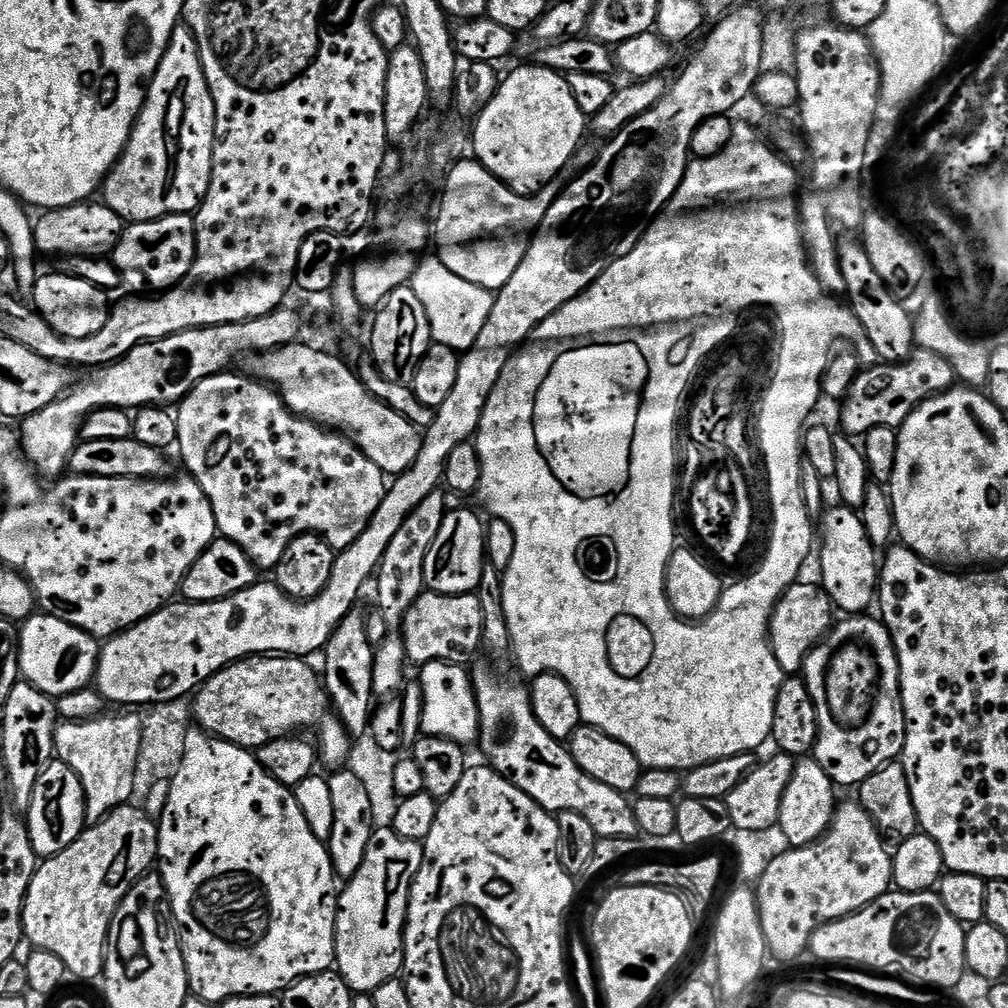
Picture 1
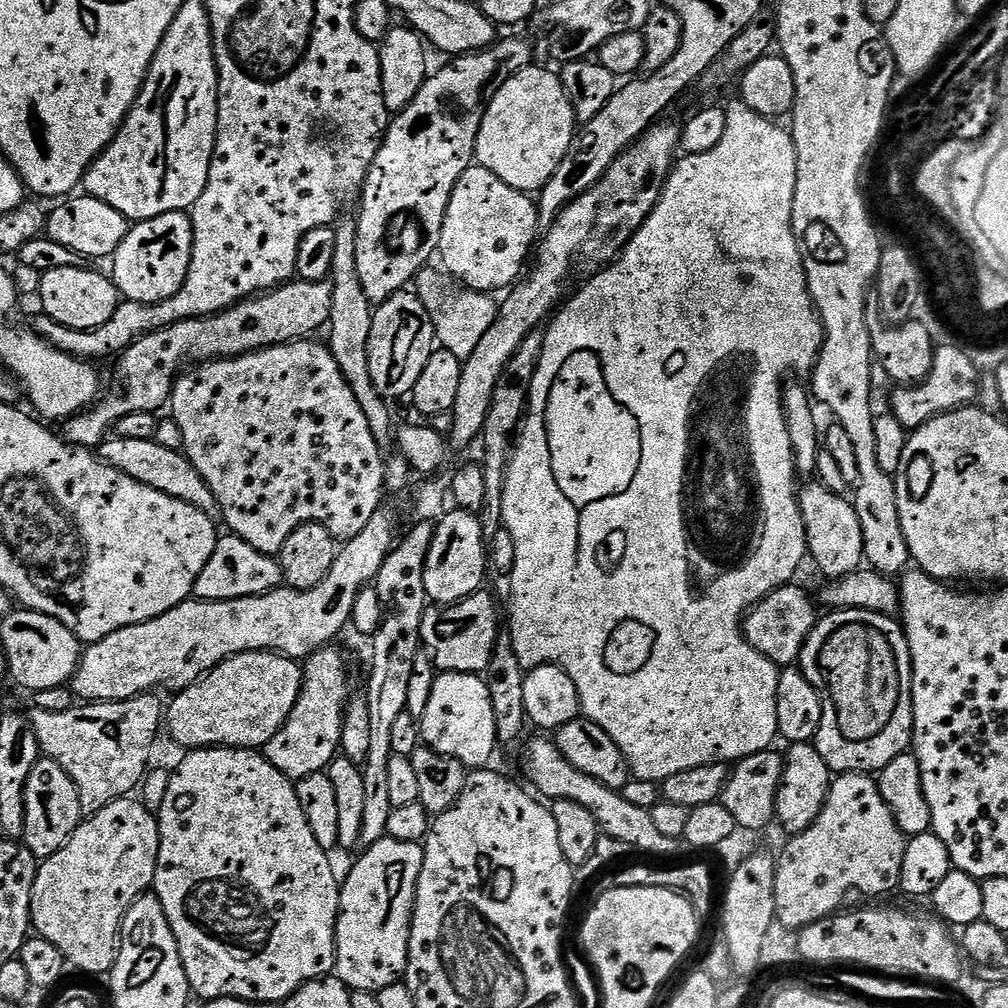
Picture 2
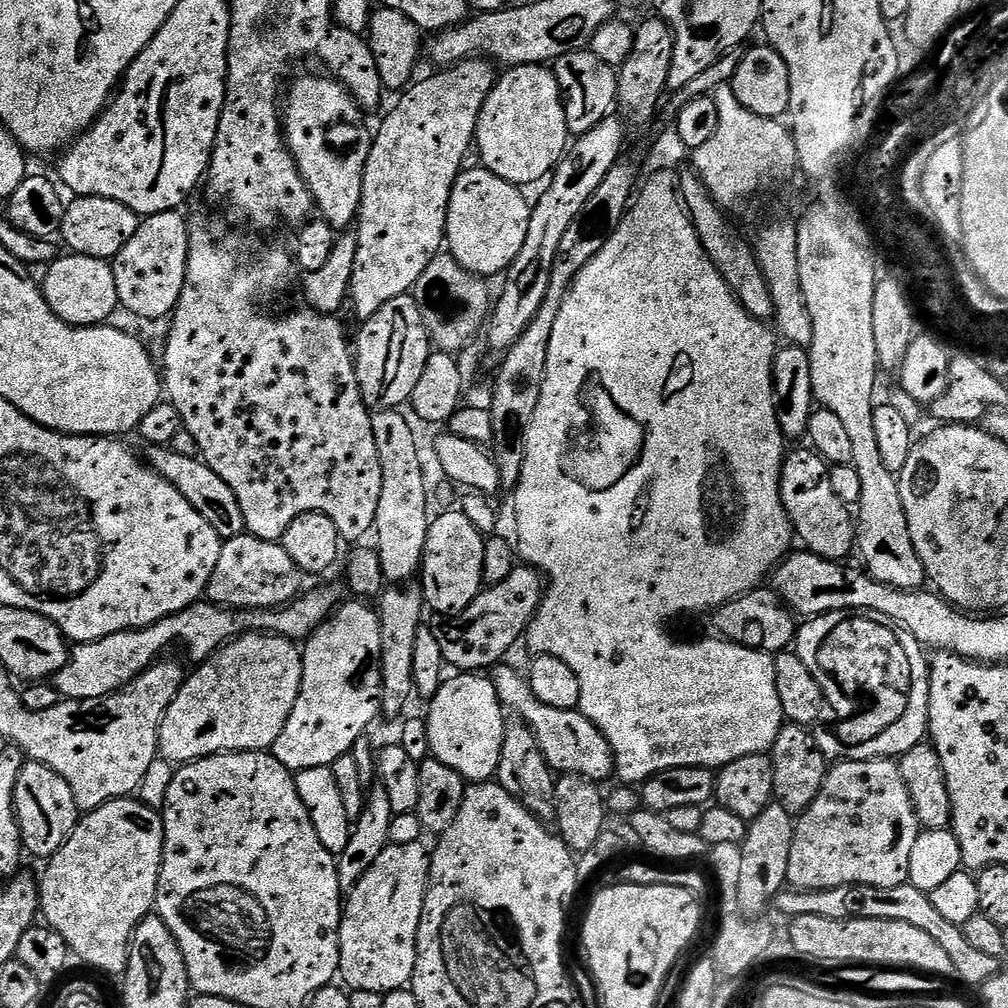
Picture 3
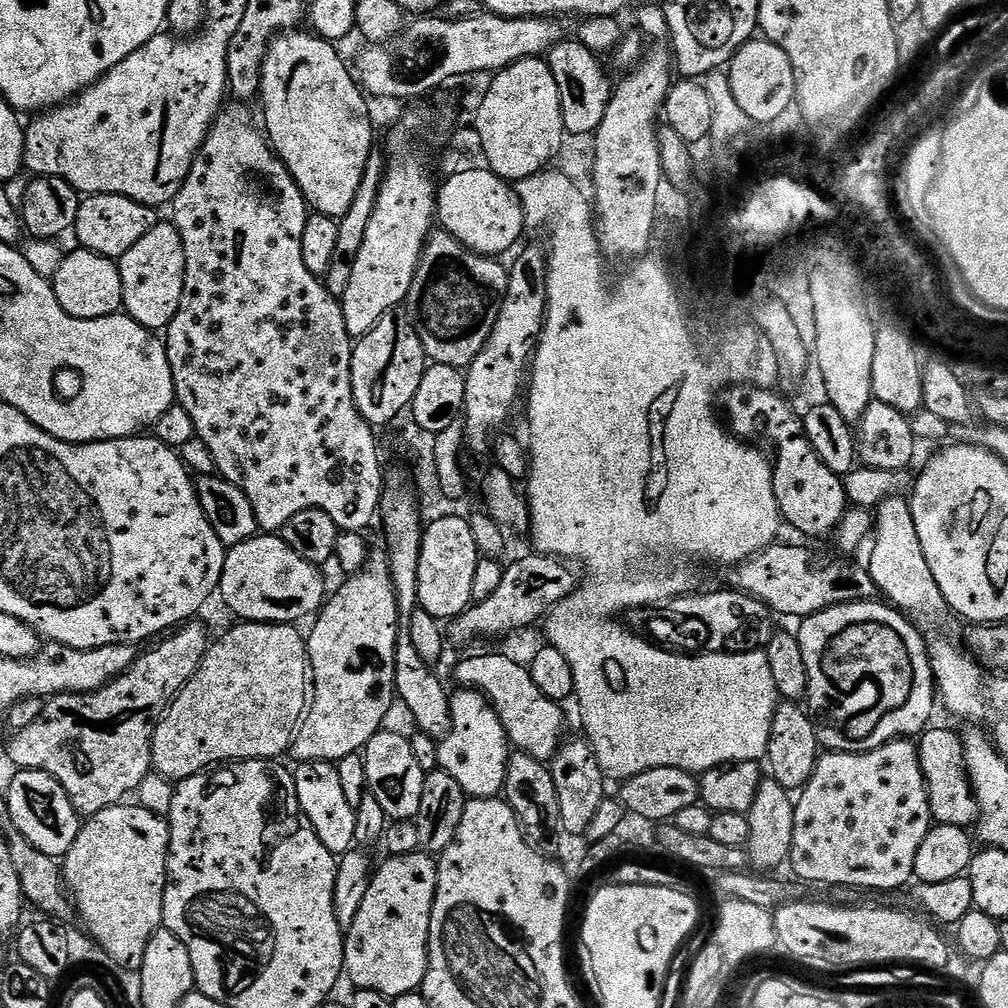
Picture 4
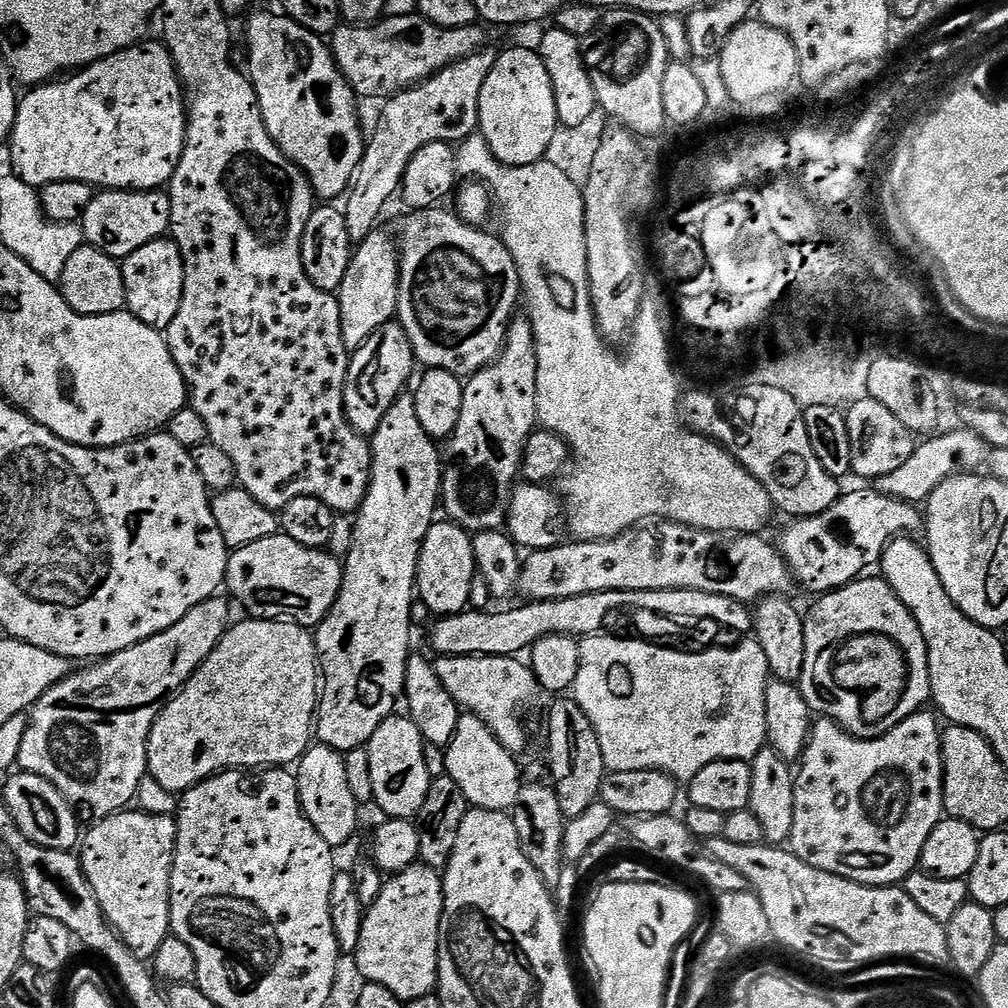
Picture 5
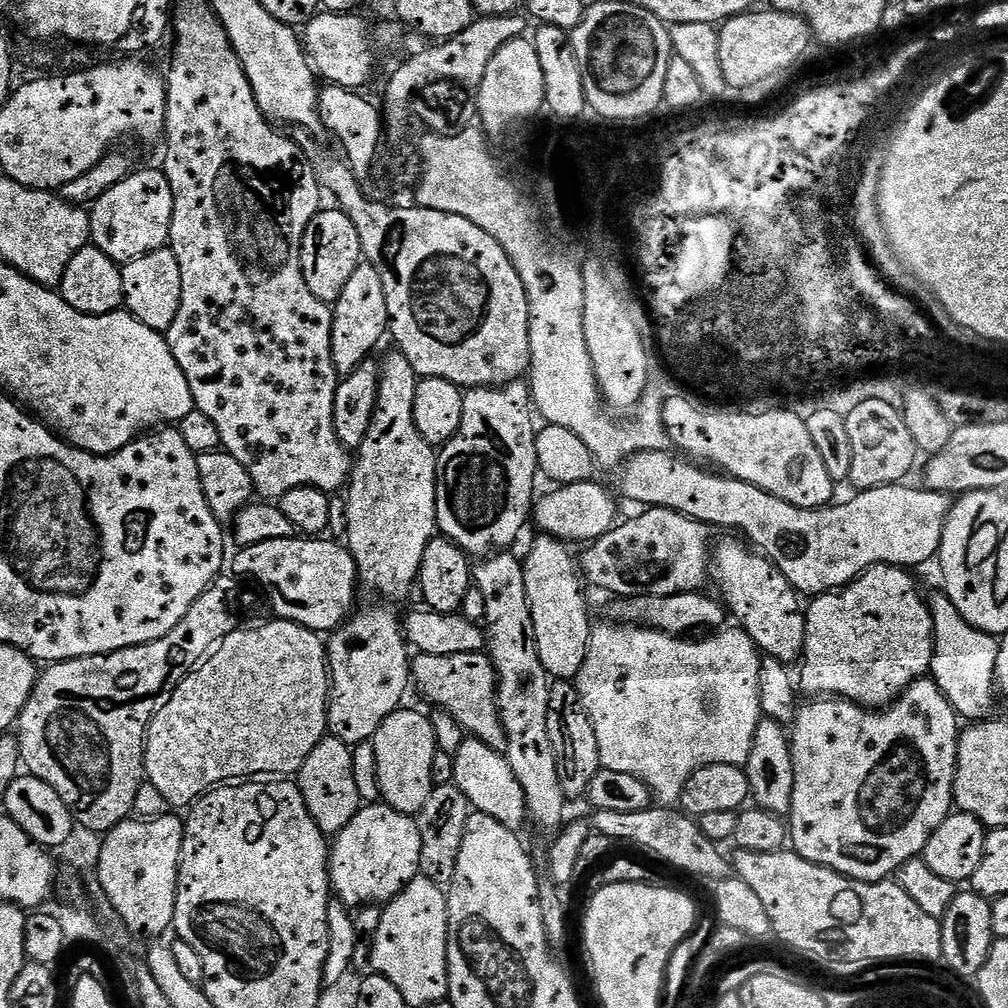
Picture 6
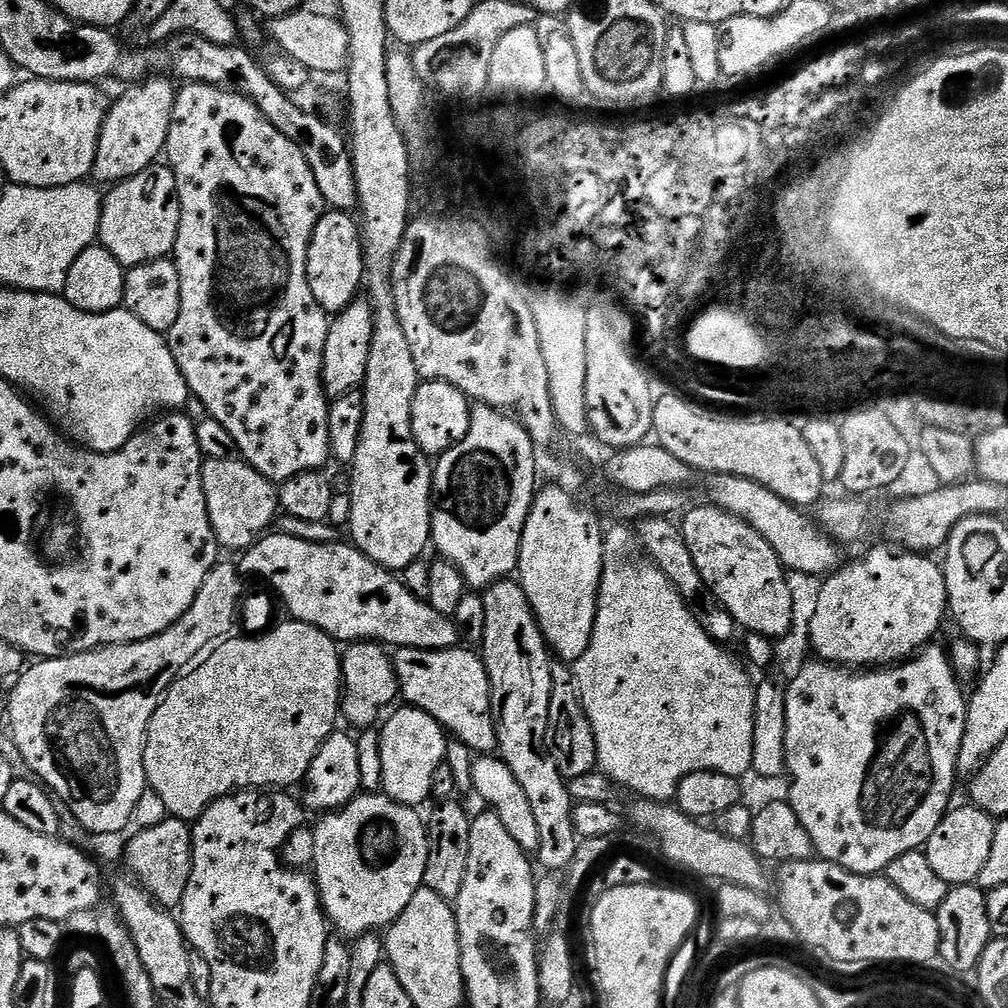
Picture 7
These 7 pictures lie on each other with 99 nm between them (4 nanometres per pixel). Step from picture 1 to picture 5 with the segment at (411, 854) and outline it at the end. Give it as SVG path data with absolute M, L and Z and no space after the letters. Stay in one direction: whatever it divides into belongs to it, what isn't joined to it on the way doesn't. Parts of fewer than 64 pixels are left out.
M419 862L411 864L406 870L389 875L383 881L374 910L364 913L362 934L358 934L358 946L354 953L358 968L367 983L386 986L390 994L405 1002L435 993L438 978L438 942L442 922L440 907L443 904L444 881L441 873L425 864Z

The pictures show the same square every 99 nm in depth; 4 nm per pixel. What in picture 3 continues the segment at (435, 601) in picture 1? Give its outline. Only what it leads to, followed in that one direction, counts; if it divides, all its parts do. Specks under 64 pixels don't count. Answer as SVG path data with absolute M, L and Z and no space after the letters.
M518 566L510 574L510 578L505 578L502 582L485 587L474 598L474 602L470 602L470 606L466 606L466 610L462 610L457 616L449 616L447 618L437 619L431 625L432 632L438 640L439 649L444 655L445 665L454 667L464 674L476 674L481 670L491 670L505 659L504 656L516 643L521 643L522 637L527 633L528 623L532 618L538 606L544 600L546 591L546 577L543 572L539 572L537 568L531 566Z

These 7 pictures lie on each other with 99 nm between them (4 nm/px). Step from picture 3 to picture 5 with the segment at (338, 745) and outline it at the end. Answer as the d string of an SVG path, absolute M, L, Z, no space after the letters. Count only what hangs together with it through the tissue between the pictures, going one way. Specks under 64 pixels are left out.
M405 394L396 399L394 406L390 406L390 410L386 410L386 414L382 418L382 426L378 426L376 433L370 437L370 443L372 446L372 480L368 483L366 498L360 503L359 509L354 516L352 548L342 560L344 577L342 578L340 593L330 610L330 614L326 614L324 621L316 625L314 629L318 672L322 677L322 691L318 696L314 736L319 743L325 744L328 748L333 748L333 750L341 754L355 748L365 747L368 739L374 734L374 730L378 730L378 726L382 726L384 719L397 711L396 703L401 703L404 695L407 660L410 655L408 643L411 642L412 631L414 631L410 610L414 593L417 591L416 567L420 561L422 542L434 523L432 515L438 512L438 505L442 500L442 452L441 449L440 452L436 449L439 448L437 441L428 436L426 430L422 430L422 422L418 422L418 410L414 410L414 395Z

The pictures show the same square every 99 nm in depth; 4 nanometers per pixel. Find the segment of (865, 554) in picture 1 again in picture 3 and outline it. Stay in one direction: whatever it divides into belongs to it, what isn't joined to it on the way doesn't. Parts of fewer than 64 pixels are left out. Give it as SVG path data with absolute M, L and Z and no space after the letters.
M811 447L796 448L787 453L784 466L780 469L780 500L789 522L794 525L795 535L805 549L827 560L841 562L853 555L858 540L858 528L849 505L834 494L834 485L830 483L830 465L821 453Z

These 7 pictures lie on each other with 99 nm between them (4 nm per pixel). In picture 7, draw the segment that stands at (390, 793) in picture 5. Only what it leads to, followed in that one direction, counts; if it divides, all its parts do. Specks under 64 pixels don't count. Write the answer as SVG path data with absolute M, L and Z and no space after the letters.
M400 706L400 709L383 721L384 728L379 729L380 745L382 746L382 792L391 800L397 800L400 804L420 806L424 799L432 796L432 783L434 782L434 770L445 763L447 744L449 737L444 728L430 714L411 706Z

